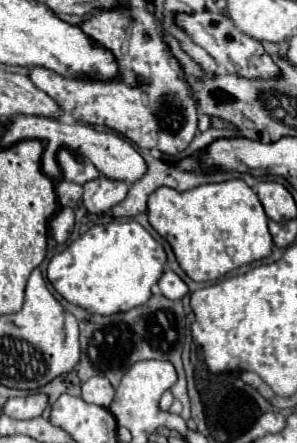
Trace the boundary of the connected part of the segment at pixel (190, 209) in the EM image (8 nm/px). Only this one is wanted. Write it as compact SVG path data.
M243 180L203 184L203 186L197 186L189 192L175 192L171 188L157 188L153 192L153 196L149 196L147 216L149 216L151 226L171 244L179 266L195 282L213 282L243 264L251 264L255 260L267 258L273 248L273 238L267 228L269 218L265 216L265 210L261 208L257 194Z

